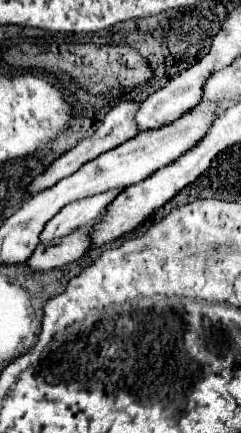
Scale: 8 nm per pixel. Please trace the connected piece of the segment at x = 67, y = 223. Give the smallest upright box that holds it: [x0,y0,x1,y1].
[40,191,118,243]

